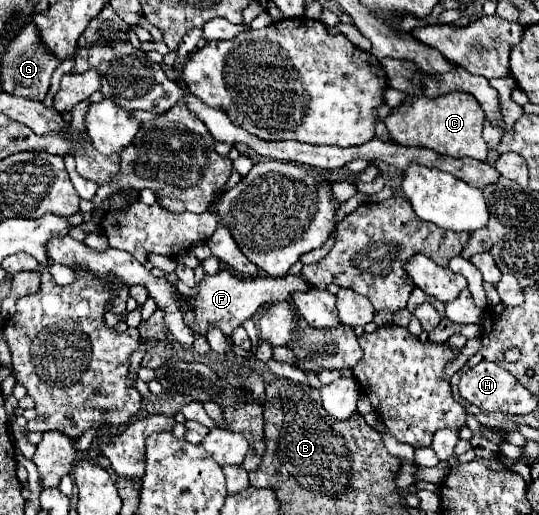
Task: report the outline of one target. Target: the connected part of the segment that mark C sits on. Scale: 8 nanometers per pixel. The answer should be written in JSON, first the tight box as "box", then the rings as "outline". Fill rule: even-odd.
{"box":[385,92,487,160],"outline":[[[451,92],[443,94],[435,100],[431,98],[413,98],[409,96],[403,106],[399,106],[387,120],[385,126],[391,134],[391,140],[401,146],[419,146],[435,150],[441,156],[451,158],[477,158],[487,160],[487,144],[481,138],[485,122],[485,112],[481,110],[479,102],[471,98],[471,94],[465,92]]]}

